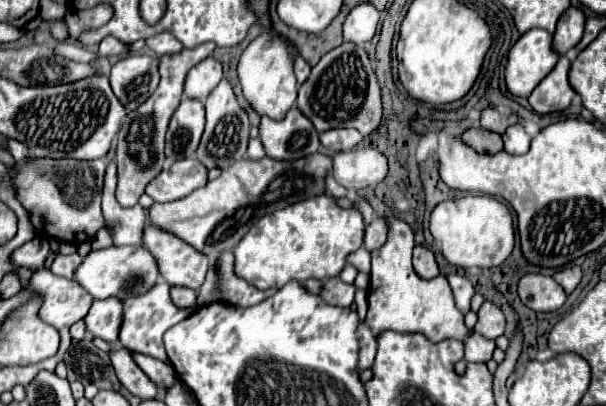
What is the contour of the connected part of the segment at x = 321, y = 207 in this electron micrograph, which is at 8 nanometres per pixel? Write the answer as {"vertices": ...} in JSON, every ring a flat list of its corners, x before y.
{"vertices":[[314,196,314,198,290,204,282,210,262,216,262,220,258,220,254,224,254,228,250,228,250,232,242,238,242,242,234,250,236,274,260,290,282,288,292,278,296,278,300,282,310,280,310,278,326,280,326,278,338,276,342,272,346,256,362,246,362,238,364,238,364,220,358,210,340,208,328,196]]}

